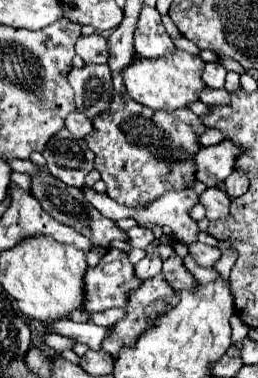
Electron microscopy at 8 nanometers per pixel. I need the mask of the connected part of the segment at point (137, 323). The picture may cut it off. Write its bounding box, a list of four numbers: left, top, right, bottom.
[103,273,179,359]

